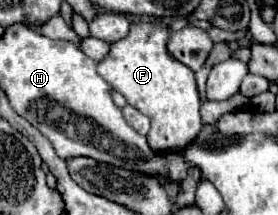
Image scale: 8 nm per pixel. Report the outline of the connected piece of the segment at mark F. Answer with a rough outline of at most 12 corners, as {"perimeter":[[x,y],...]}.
{"perimeter":[[133,22],[97,72],[151,118],[167,156],[203,130],[195,74],[169,32]]}

